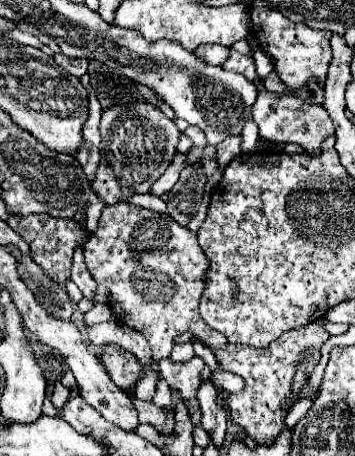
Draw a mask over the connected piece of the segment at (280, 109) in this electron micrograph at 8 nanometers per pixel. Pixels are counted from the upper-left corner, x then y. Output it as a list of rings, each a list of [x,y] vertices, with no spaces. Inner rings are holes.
[[[265,88],[257,94],[257,100],[253,104],[253,122],[259,128],[259,138],[271,144],[297,144],[305,150],[309,156],[321,154],[321,144],[325,138],[335,136],[333,122],[329,120],[329,114],[323,106],[307,104],[301,98],[293,94],[269,94]]]

